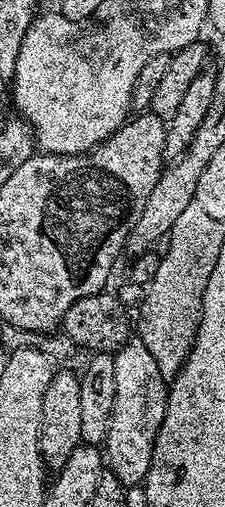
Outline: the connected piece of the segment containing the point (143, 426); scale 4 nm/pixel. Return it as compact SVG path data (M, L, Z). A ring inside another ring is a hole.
M131 339L113 353L115 363L115 407L111 411L111 431L103 446L108 472L121 480L122 485L141 485L151 467L151 455L155 451L155 439L159 427L163 427L163 415L167 415L167 399L170 382L159 371L155 355L140 341Z

